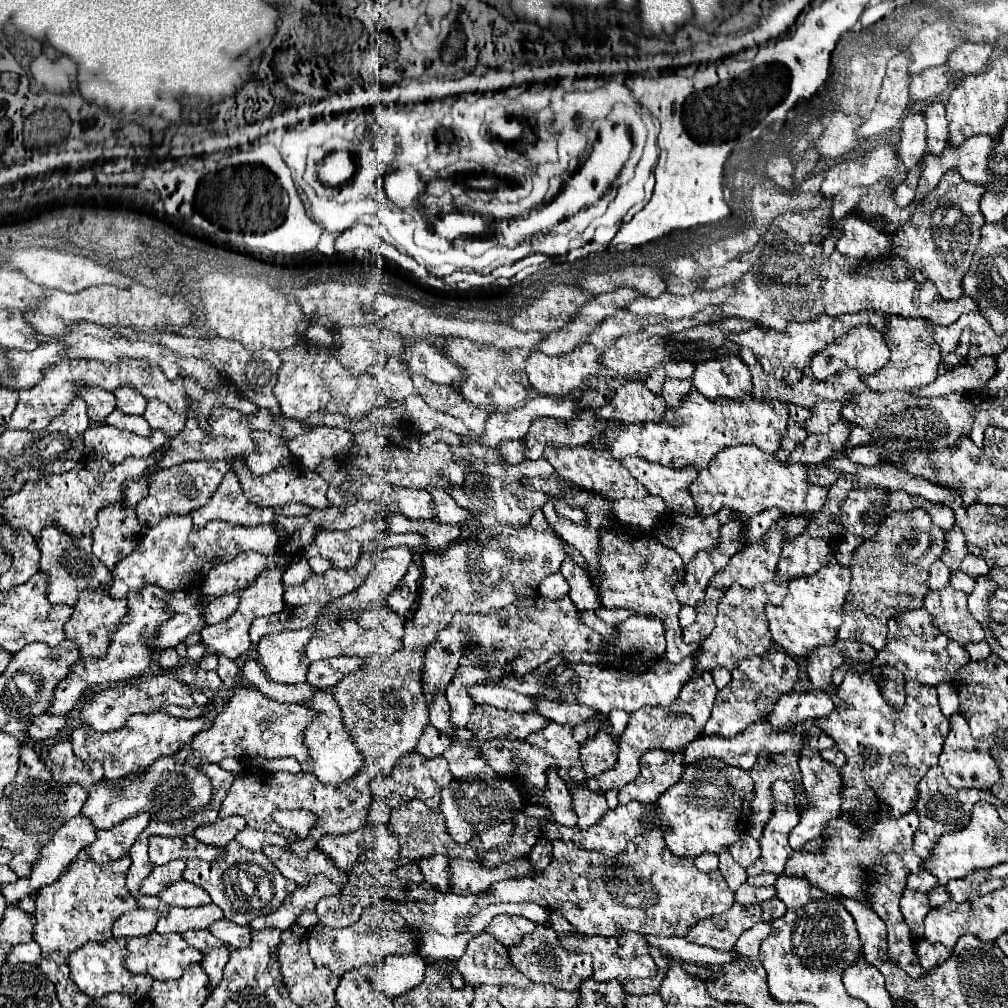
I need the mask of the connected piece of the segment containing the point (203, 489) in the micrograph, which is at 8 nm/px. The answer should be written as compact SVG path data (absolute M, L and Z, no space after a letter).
M188 461L180 463L176 467L158 471L150 483L150 495L140 501L138 505L138 521L148 531L154 527L162 515L174 513L174 515L188 515L196 509L200 509L216 491L222 477L230 471L230 463L226 461Z

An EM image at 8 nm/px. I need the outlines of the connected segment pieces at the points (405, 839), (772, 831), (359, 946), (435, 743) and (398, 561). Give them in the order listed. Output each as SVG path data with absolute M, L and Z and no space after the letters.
M408 801L408 803L400 803L400 807L392 809L392 817L388 823L398 835L400 835L400 863L412 863L418 857L424 855L432 855L432 853L442 853L446 857L454 857L454 859L468 859L468 861L478 861L480 855L484 855L484 851L490 851L492 847L500 847L500 843L504 843L504 839L508 839L508 835L512 833L512 821L496 825L486 829L484 833L480 833L480 837L476 841L468 841L464 847L458 845L444 823L444 815L440 813L440 809L430 809L420 801Z
M778 779L772 785L772 797L774 797L772 817L764 827L764 835L760 839L762 853L756 863L749 867L749 876L762 872L780 875L786 859L794 853L788 843L788 833L800 821L800 811L796 805L796 785L798 781L786 781L786 779Z
M374 903L374 905L366 907L362 917L350 927L332 929L332 927L316 925L310 931L308 945L310 945L312 961L318 967L320 965L330 967L332 973L336 977L340 977L340 975L344 975L344 971L356 969L364 963L380 963L386 955L408 955L408 953L416 951L418 935L410 927L394 927L394 913L384 911L384 905Z
M428 725L422 733L422 737L418 739L418 745L416 745L416 751L426 755L426 757L440 757L448 747L450 747L450 739L448 735L444 735L442 731L438 731L436 727Z
M408 547L386 549L380 555L376 571L372 571L368 575L368 579L362 583L362 587L358 587L356 591L330 603L332 611L328 611L328 619L336 619L338 617L336 611L340 607L352 607L352 611L356 611L356 607L368 607L368 603L386 599L388 593L394 587L398 587L398 583L402 581L402 577L406 575L406 571L412 563L414 563L412 549L408 549Z

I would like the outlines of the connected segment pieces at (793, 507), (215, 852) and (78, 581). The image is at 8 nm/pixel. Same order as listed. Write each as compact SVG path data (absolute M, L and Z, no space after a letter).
M752 443L734 445L718 451L708 467L698 471L698 477L688 487L700 515L714 515L720 507L740 511L744 517L754 517L764 509L776 507L784 515L816 513L824 505L826 487L810 485L806 467L800 463L782 463L774 455L760 451Z
M192 835L188 837L150 837L150 861L154 865L164 865L172 859L190 859L190 857L198 857L198 859L218 859L218 855L222 853L222 847L212 847L212 845L204 845L198 839L194 839Z
M56 523L42 529L38 537L38 547L42 551L40 569L48 573L48 601L50 603L64 603L74 607L76 599L82 589L88 587L104 587L108 589L112 583L110 571L100 563L100 559L92 553L92 535L68 535Z

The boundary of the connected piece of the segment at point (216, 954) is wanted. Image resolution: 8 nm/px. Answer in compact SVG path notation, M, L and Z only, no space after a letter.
M210 947L204 953L202 965L204 965L204 971L210 977L210 987L216 987L216 983L220 983L220 975L222 975L222 969L224 969L228 957L230 957L228 947Z

